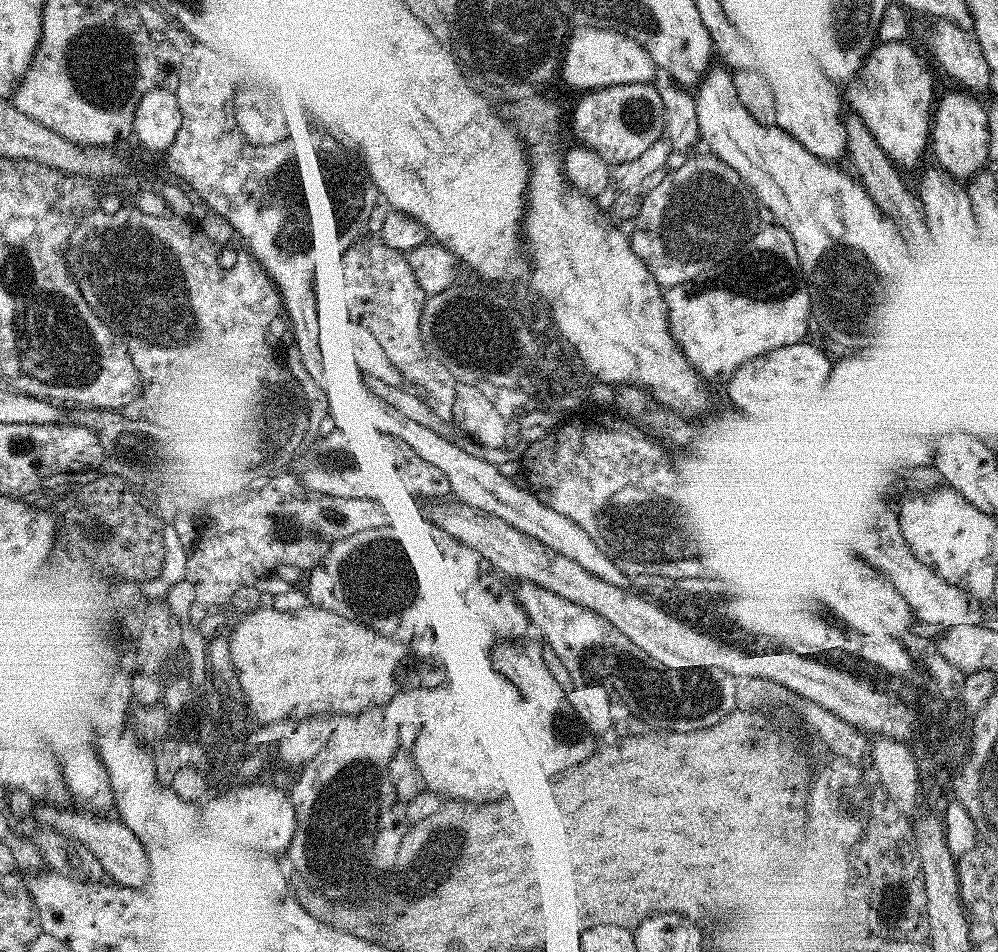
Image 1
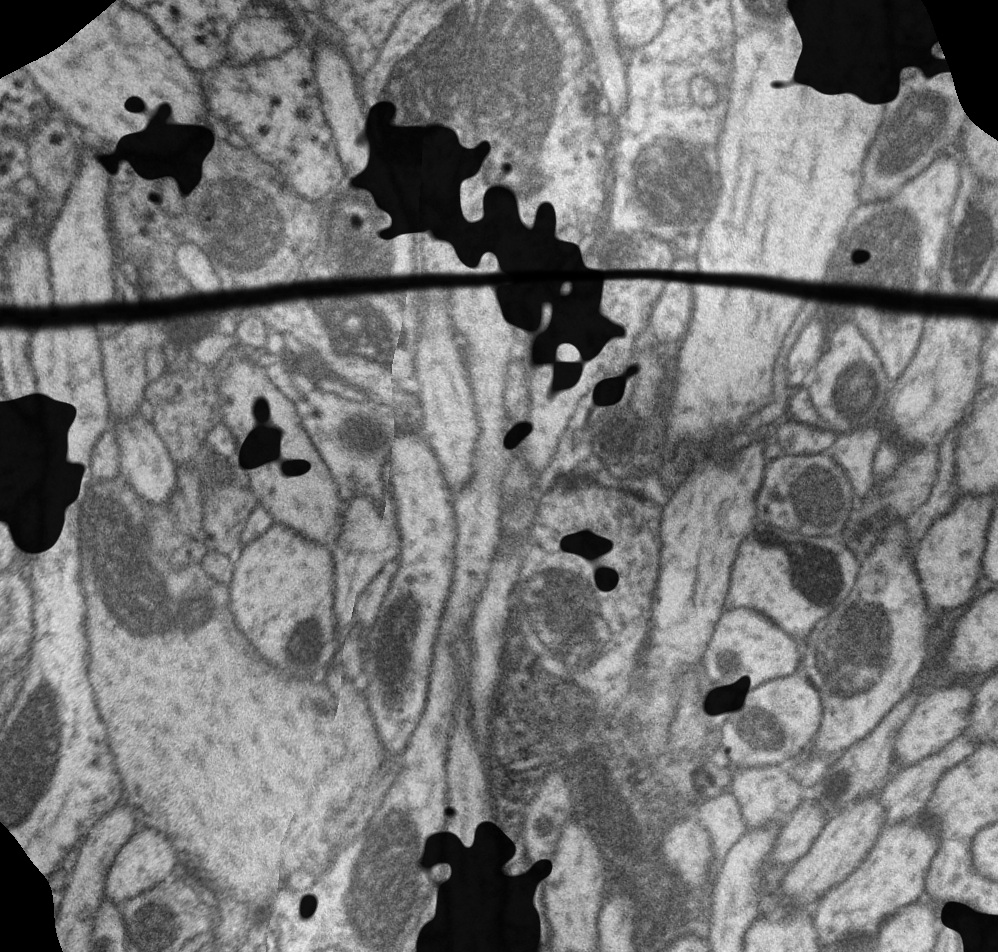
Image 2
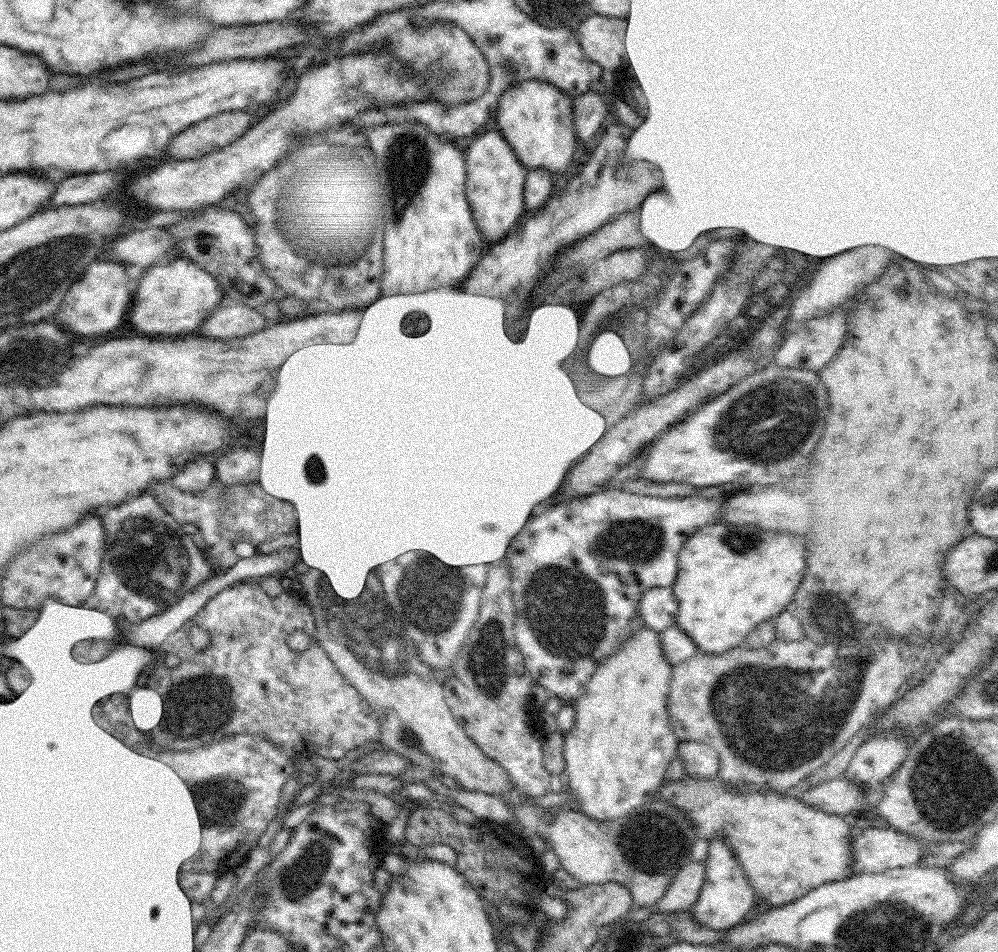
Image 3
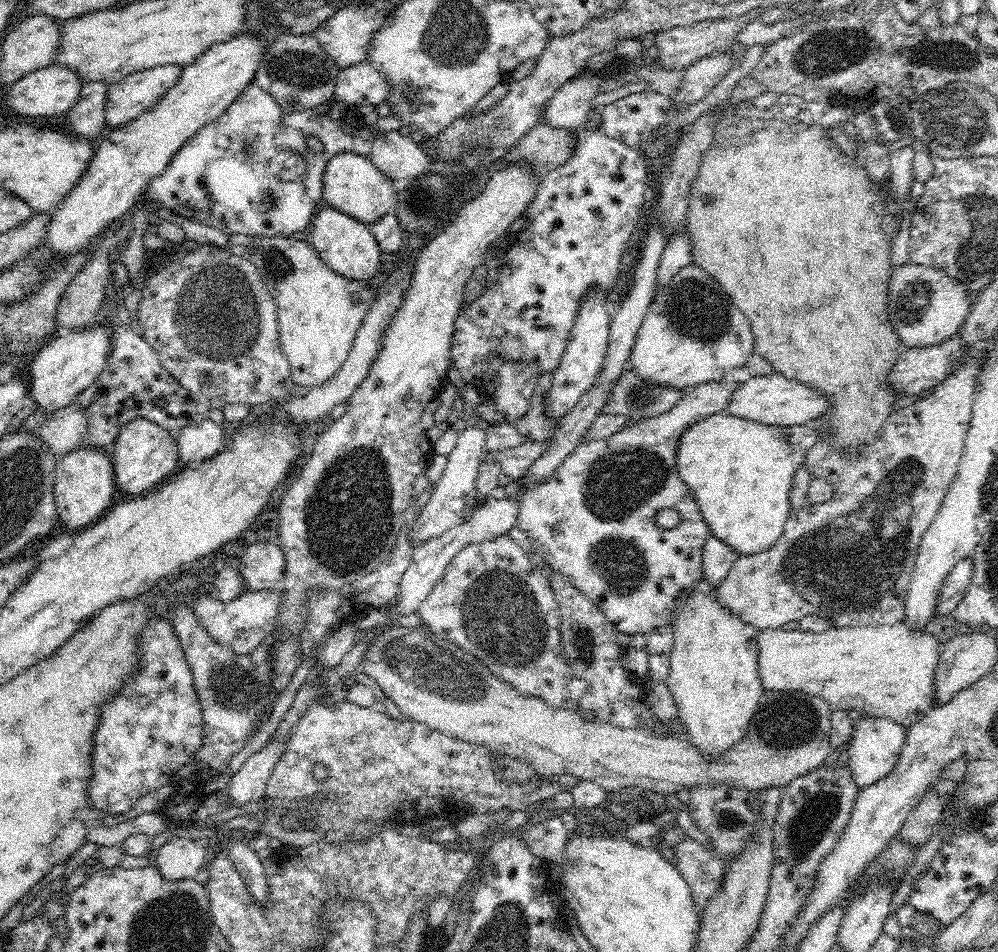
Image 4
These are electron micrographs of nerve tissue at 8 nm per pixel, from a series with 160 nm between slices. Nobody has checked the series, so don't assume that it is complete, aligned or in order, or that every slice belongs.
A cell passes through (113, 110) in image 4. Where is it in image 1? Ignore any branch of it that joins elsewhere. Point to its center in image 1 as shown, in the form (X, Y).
(951, 219)

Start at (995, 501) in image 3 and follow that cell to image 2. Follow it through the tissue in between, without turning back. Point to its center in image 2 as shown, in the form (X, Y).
(147, 859)

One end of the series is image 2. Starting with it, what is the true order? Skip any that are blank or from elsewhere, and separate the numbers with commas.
2, 1, 3, 4

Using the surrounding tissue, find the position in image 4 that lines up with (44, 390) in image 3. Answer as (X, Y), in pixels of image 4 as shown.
(83, 574)

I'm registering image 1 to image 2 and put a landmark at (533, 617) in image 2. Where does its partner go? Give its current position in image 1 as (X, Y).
(647, 555)

